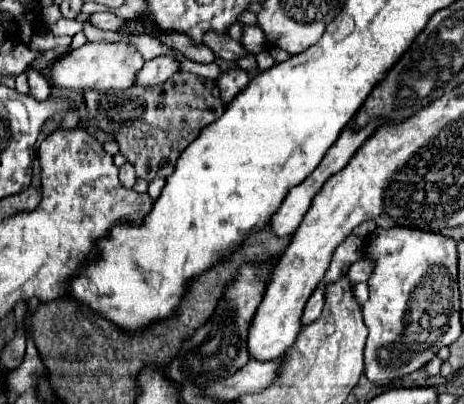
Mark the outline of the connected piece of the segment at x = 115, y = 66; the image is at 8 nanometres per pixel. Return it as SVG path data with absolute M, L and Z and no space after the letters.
M93 41L81 49L73 49L65 57L57 59L51 69L51 85L65 87L69 91L107 91L107 89L129 89L135 85L135 75L141 71L145 59L139 49L129 41Z

